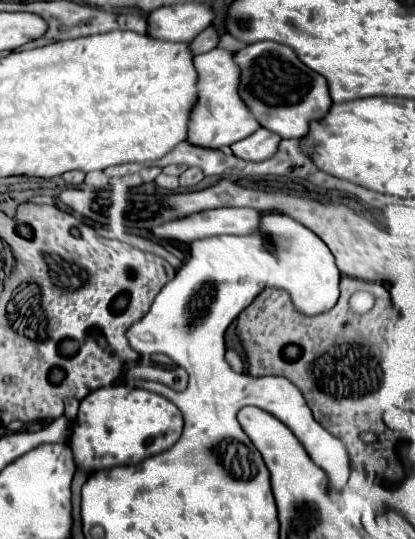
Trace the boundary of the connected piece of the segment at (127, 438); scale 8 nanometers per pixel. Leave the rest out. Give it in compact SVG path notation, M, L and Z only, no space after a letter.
M112 384L90 392L80 402L80 412L72 422L70 448L80 468L96 472L112 466L138 464L148 456L168 450L178 442L182 428L182 412L168 398L142 388Z

